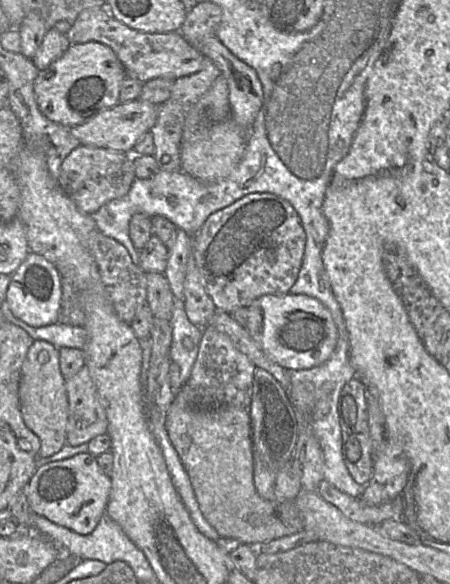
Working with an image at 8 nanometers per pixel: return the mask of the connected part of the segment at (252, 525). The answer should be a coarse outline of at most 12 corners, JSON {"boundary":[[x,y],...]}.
{"boundary":[[184,383],[166,430],[220,537],[303,530],[294,500],[253,482],[248,410]]}

